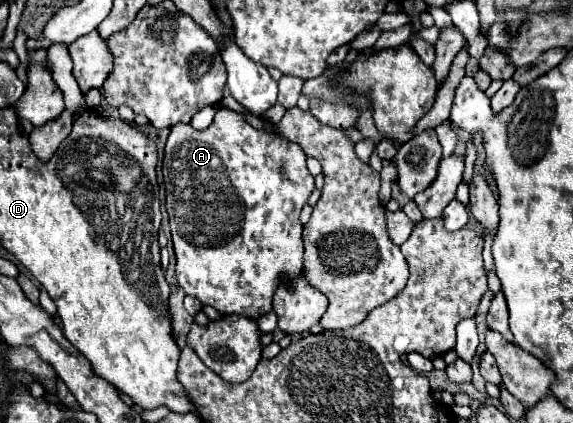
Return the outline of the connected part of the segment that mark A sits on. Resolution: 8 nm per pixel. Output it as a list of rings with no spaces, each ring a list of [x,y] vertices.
[[[220,107],[216,111],[214,123],[204,131],[194,131],[190,125],[174,125],[170,129],[170,137],[166,141],[166,157],[164,157],[164,185],[166,185],[166,209],[170,215],[170,229],[172,229],[172,243],[176,253],[176,279],[178,285],[186,291],[186,295],[196,297],[202,305],[214,307],[222,315],[244,315],[248,319],[258,319],[272,311],[272,295],[278,289],[280,281],[284,277],[298,277],[302,273],[302,223],[300,223],[300,211],[306,205],[310,193],[314,191],[314,177],[310,175],[306,167],[306,155],[300,145],[282,139],[278,135],[266,133],[264,129],[254,129],[246,123],[244,115]]]

